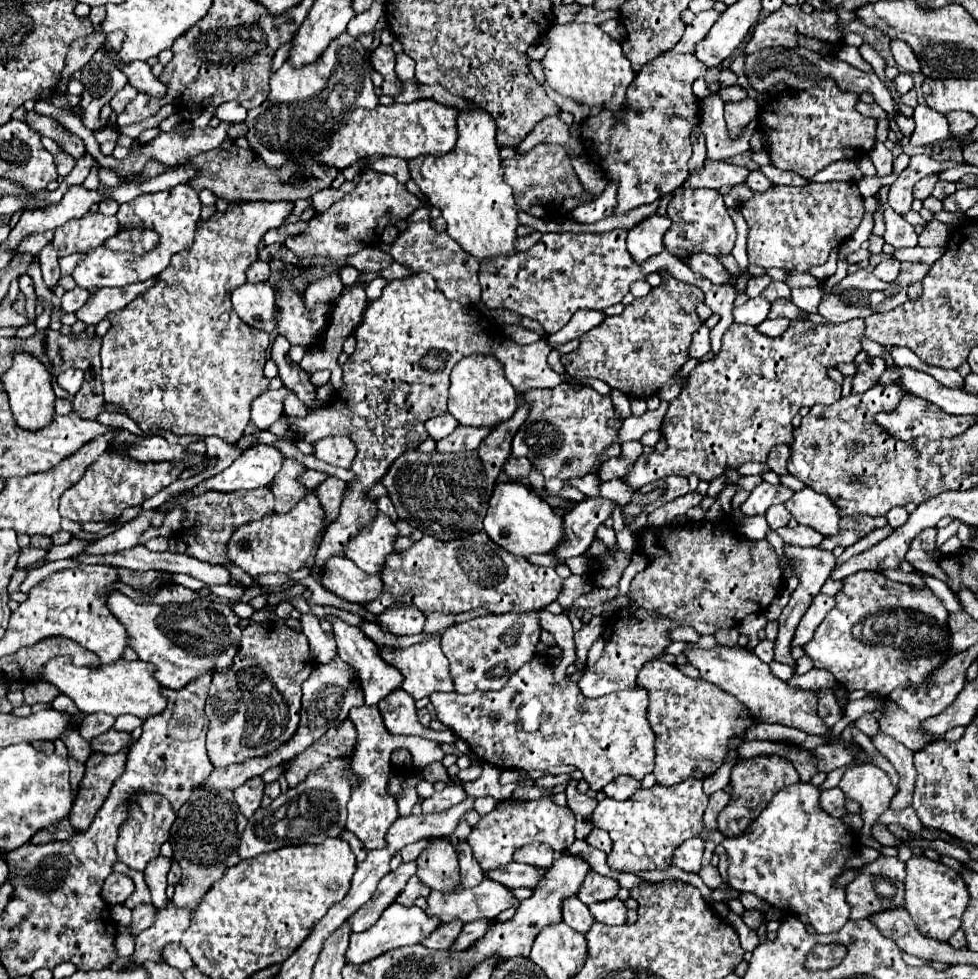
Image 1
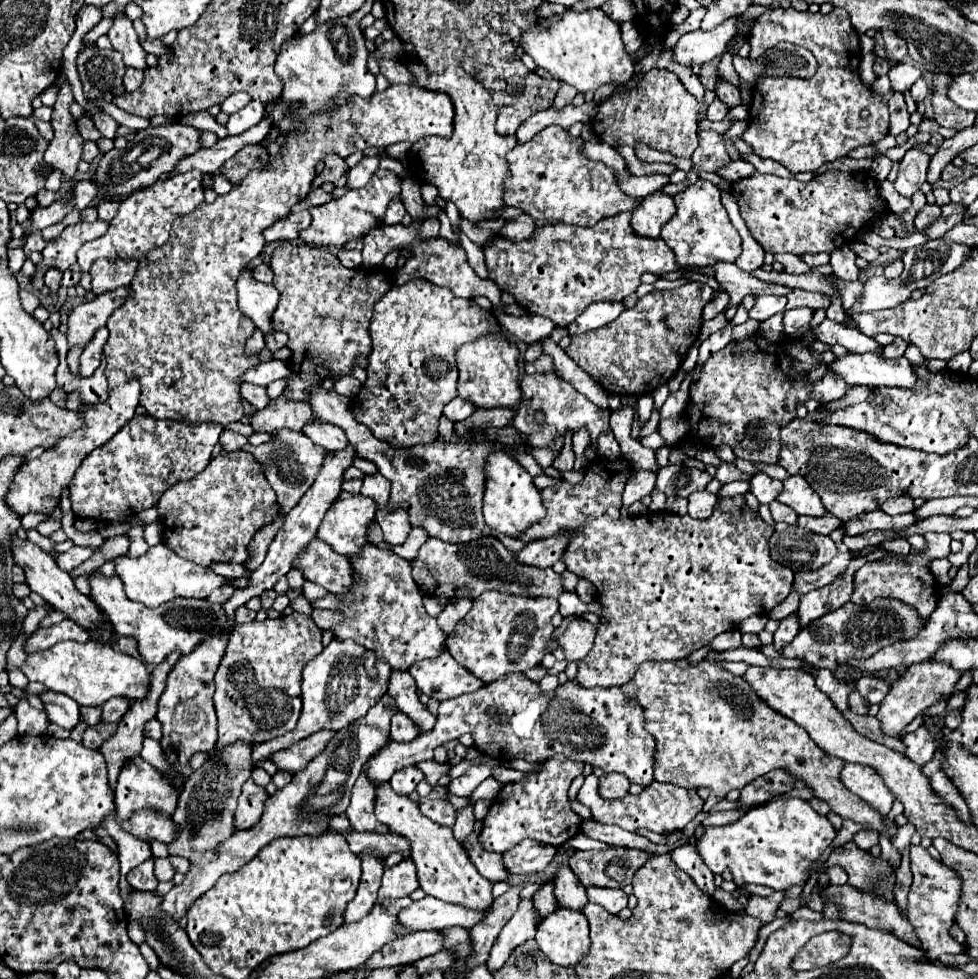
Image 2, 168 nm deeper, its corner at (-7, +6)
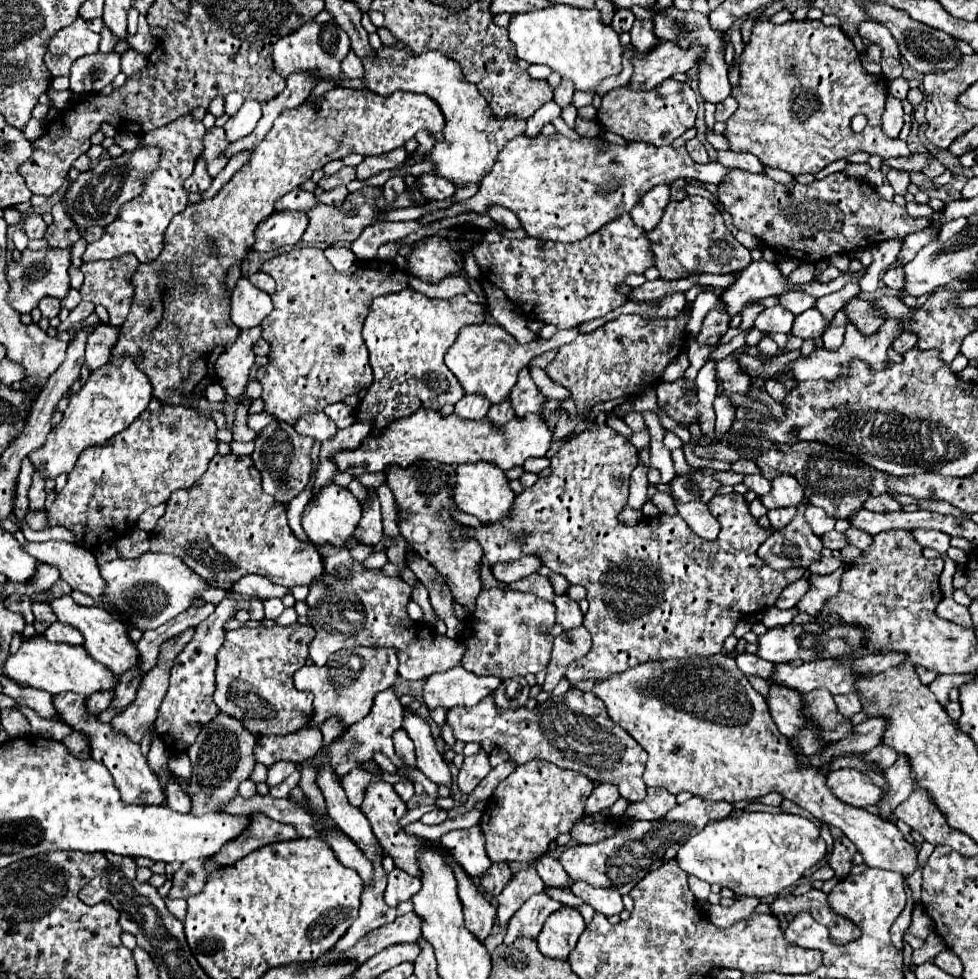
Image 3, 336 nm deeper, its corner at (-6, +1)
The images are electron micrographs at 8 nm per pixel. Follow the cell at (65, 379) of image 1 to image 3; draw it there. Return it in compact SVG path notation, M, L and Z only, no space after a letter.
M101 324L89 334L85 364L89 366L91 372L103 368L109 362L109 348L117 342L117 334L119 334L119 328L111 324Z

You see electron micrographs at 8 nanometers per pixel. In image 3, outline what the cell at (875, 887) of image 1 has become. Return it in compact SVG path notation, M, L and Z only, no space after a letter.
M845 836L841 840L835 840L835 848L829 858L829 866L835 870L835 876L839 880L845 880L851 874L853 854L855 854L855 850L853 850L851 840L847 840Z

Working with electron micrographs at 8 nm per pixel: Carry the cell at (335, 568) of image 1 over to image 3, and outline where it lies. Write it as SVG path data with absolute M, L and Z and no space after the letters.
M215 454L209 462L205 476L201 476L197 484L173 492L173 496L167 500L167 510L159 518L157 526L151 530L149 540L153 552L167 552L179 556L191 570L209 580L209 584L227 590L231 588L233 580L239 580L245 574L259 574L287 588L309 586L321 580L325 570L317 546L313 542L303 542L295 538L287 524L285 506L261 490L261 474L257 472L251 456Z

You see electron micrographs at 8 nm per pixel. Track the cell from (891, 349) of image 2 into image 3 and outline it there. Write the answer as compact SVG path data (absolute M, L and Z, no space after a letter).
M903 332L903 334L893 342L893 350L899 352L899 354L905 354L907 350L915 348L915 344L917 344L917 338L913 338L911 332Z

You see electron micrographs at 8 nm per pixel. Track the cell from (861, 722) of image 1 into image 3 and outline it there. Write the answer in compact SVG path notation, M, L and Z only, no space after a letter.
M845 694L845 696L835 696L835 702L837 702L837 708L843 716L853 716L857 712L861 712L861 702L859 702L859 696L857 694Z

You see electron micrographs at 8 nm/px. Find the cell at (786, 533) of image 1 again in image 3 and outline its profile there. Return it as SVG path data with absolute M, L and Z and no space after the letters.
M811 504L805 510L805 520L811 526L811 530L813 530L815 536L823 536L825 532L829 532L829 530L835 528L835 520L829 518L823 508L817 508L817 506L811 506Z

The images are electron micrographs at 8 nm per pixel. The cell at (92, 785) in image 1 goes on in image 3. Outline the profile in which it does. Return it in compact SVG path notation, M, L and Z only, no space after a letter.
M189 628L189 630L185 630L183 634L179 634L179 636L171 638L171 640L167 640L167 642L161 646L157 666L155 666L151 672L147 672L147 674L143 676L141 686L139 686L139 690L137 690L137 698L135 698L135 702L131 702L121 714L117 714L117 716L111 720L113 732L123 734L123 736L127 736L129 740L133 740L133 742L139 744L139 742L143 740L143 736L153 728L155 718L157 718L159 704L161 704L161 700L163 700L163 696L165 696L165 692L167 692L167 686L169 686L169 670L171 670L171 666L173 666L173 660L175 660L175 658L181 654L181 650L191 642L193 632L195 632L195 630Z

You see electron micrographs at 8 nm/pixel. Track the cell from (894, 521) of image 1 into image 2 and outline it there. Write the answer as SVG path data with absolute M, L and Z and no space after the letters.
M894 497L894 499L888 499L888 501L882 505L882 511L888 513L888 515L912 513L912 511L914 511L914 503L912 503L910 497Z

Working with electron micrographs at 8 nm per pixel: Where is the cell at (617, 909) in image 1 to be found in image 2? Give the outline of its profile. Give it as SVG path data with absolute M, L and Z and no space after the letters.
M586 887L586 895L590 903L602 905L612 915L620 913L628 905L628 895L622 889L608 889L608 887Z

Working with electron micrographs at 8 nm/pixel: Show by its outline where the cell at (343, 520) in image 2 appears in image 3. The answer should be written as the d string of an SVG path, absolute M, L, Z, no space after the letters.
M329 484L317 494L315 502L307 504L307 508L303 510L301 526L313 544L317 544L317 546L331 544L331 546L343 548L359 524L361 512L363 512L361 502L347 488L341 488L337 484Z

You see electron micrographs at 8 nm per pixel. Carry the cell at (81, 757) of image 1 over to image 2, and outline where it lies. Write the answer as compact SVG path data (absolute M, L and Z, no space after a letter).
M44 691L40 693L40 699L44 703L44 711L50 723L56 723L64 729L72 729L80 721L80 707L78 703L74 703L74 699L58 695L56 691Z

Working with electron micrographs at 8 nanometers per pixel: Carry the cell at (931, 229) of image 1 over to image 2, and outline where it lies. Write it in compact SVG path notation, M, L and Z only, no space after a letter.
M924 205L924 209L914 219L916 229L918 231L924 231L934 219L938 219L938 215L940 215L940 207L938 205Z

